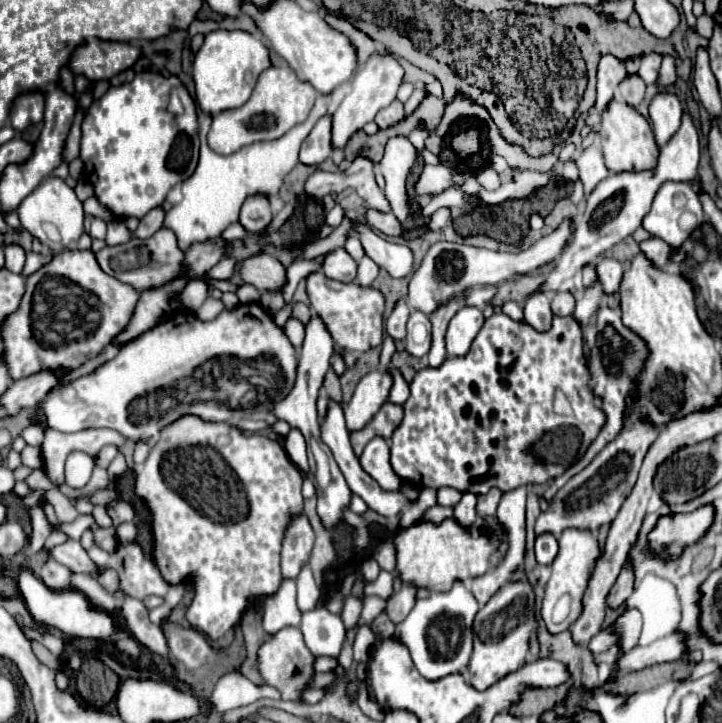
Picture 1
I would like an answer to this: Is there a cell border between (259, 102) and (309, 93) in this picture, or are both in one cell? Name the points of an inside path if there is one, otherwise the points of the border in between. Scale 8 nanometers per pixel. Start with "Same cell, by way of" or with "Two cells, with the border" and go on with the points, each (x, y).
Same cell, by way of (282, 96)

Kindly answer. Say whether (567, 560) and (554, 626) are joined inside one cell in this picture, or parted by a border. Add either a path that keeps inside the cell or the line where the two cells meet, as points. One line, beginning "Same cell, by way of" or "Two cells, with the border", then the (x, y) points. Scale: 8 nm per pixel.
Same cell, by way of (555, 595), (548, 611), (550, 624)

